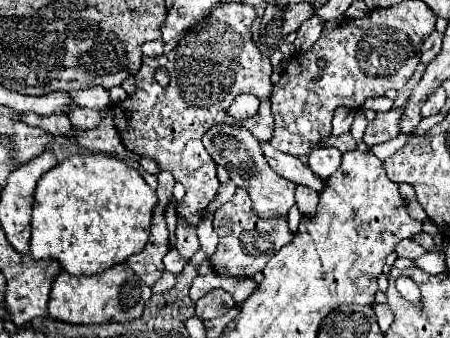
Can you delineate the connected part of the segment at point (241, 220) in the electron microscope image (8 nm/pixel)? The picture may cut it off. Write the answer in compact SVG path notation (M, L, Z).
M237 189L233 199L215 211L213 229L219 235L219 245L215 255L209 257L209 261L213 265L213 271L223 277L253 277L257 271L263 271L273 253L277 253L293 239L285 217L259 219L251 211L251 199L245 189Z

